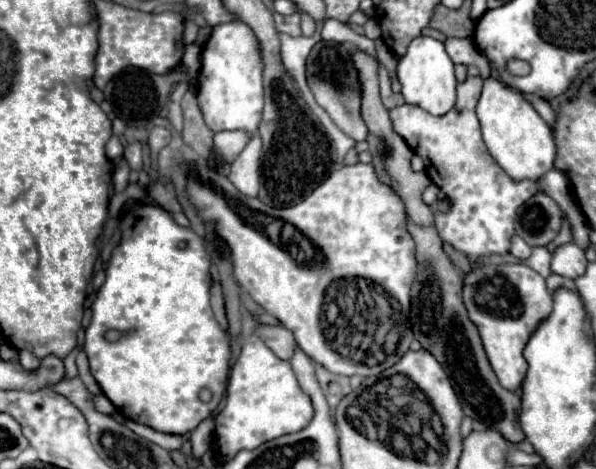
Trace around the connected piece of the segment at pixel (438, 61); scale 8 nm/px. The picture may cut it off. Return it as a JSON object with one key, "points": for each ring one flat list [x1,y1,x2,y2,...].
{"points":[[417,37,411,41,407,53,399,59,397,77,401,83,401,95,409,105,417,105,431,115,445,115,455,105,457,79,453,73,453,61,445,53,443,43,433,37]]}

